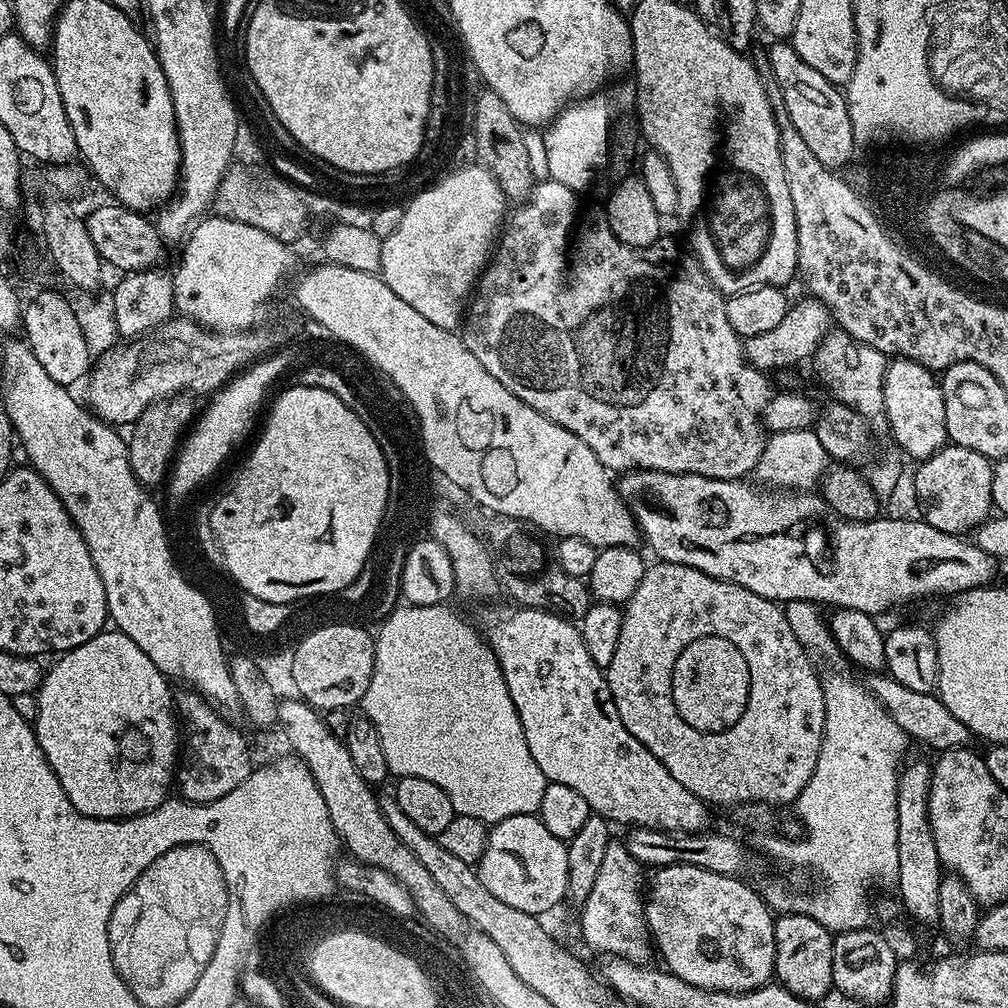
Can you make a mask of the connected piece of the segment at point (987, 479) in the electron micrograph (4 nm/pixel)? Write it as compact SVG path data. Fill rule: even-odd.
M951 442L939 448L930 458L915 465L916 477L912 488L920 503L919 515L934 530L942 530L951 536L969 533L978 528L993 515L992 507L992 466L978 450L966 450Z

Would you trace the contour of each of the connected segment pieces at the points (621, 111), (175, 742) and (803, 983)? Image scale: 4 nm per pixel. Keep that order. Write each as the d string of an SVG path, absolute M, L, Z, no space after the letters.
M631 85L610 88L569 103L543 129L550 178L581 194L587 188L615 183L636 139L635 89Z
M119 630L102 631L94 638L90 638L90 642L82 642L82 646L63 653L57 660L60 661L49 672L47 669L43 673L39 689L35 693L38 702L38 718L34 727L38 746L46 762L50 762L62 790L66 790L66 798L70 798L74 810L99 820L123 820L129 816L149 812L159 804L163 804L170 796L168 787L171 789L174 784L178 749L182 744L181 737L178 735L178 716L174 711L174 692L172 696L171 690L168 689L169 677L163 676L158 666L154 666L154 662L150 662L150 658L146 658L146 654L142 654L142 650L138 650L138 646L134 646L134 642L130 642L130 638L126 638L126 634L122 634Z
M786 912L775 917L774 946L776 947L776 971L775 979L783 984L786 990L790 990L798 998L809 1002L815 1002L823 998L827 992L833 991L832 986L832 937L833 933L822 926L822 922L814 922L806 914Z

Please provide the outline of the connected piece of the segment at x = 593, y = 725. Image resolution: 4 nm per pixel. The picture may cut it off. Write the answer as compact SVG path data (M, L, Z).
M522 607L512 611L516 612L490 609L484 616L482 635L498 658L506 678L506 690L510 690L510 698L514 698L522 722L522 734L526 734L526 746L530 746L530 758L534 758L538 770L542 770L545 781L578 790L595 815L616 826L628 824L663 832L705 831L709 827L709 805L690 794L690 790L686 790L682 782L677 782L674 774L670 774L670 770L666 770L666 766L662 766L662 762L658 762L658 758L654 758L654 754L650 754L650 750L646 750L646 746L622 726L605 669L590 658L579 627L552 612Z

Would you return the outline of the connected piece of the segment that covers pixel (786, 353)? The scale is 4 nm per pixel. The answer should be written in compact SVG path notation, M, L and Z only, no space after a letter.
M805 295L789 307L786 318L782 318L778 326L773 326L763 334L743 337L744 357L759 372L765 374L772 374L775 368L792 368L803 360L811 361L816 355L816 347L820 345L820 341L824 339L833 324L832 313L827 306L815 296Z

